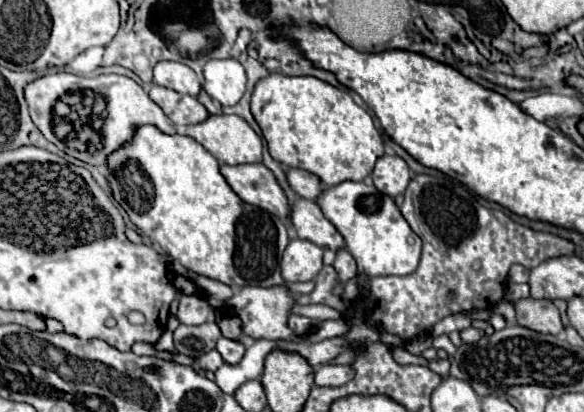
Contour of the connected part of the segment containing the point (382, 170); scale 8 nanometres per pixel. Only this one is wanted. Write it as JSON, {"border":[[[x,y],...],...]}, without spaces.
{"border":[[[383,155],[377,159],[371,177],[381,193],[395,197],[407,189],[411,181],[411,169],[399,155]]]}

